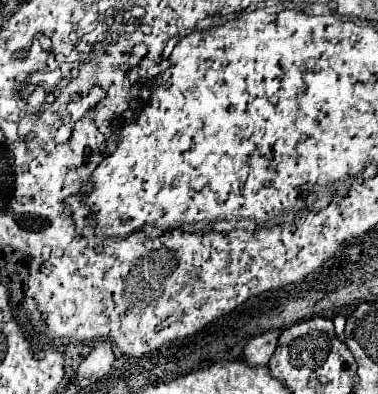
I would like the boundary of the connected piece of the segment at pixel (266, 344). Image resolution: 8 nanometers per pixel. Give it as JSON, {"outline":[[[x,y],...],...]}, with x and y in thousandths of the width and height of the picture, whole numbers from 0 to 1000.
{"outline":[[[714,838],[714,843],[698,843],[677,858],[667,858],[646,878],[646,909],[656,914],[656,924],[704,924],[730,888],[741,848],[746,848],[746,838]]]}

